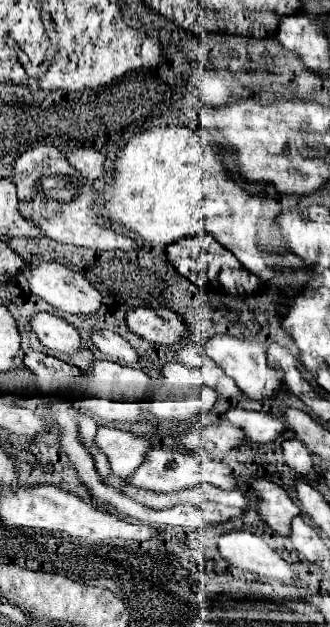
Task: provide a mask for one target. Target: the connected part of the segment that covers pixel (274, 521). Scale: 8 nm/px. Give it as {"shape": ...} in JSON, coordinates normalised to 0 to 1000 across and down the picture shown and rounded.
{"shape":[[[818,769],[818,801],[788,801],[782,804],[788,826],[848,855],[879,855],[879,836],[891,823],[909,823],[909,810],[879,797],[873,785]]]}

